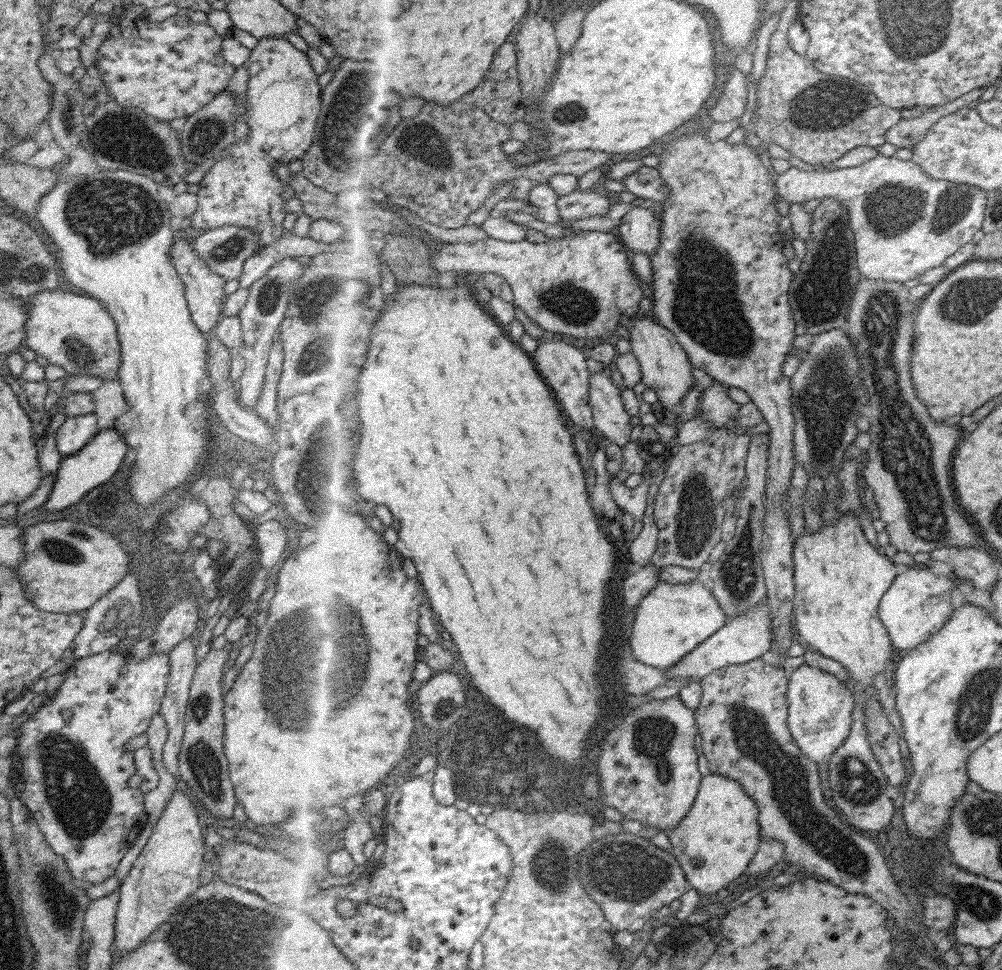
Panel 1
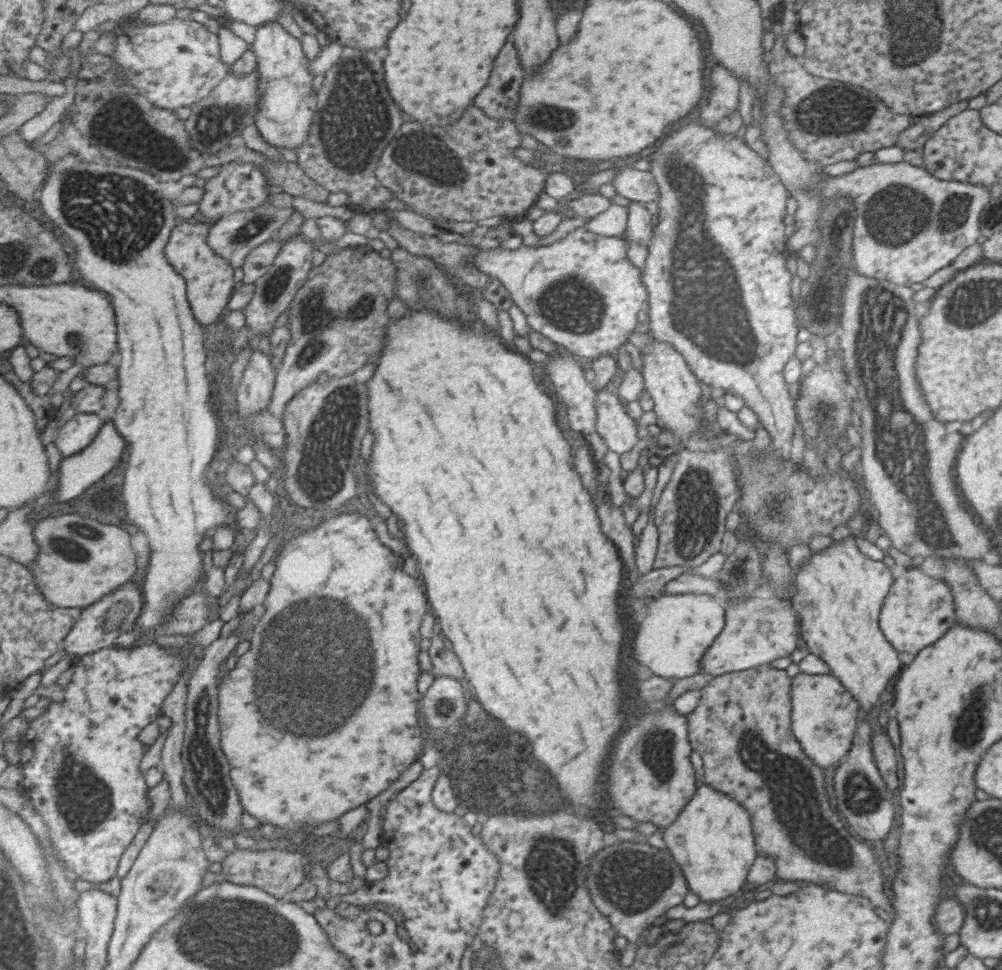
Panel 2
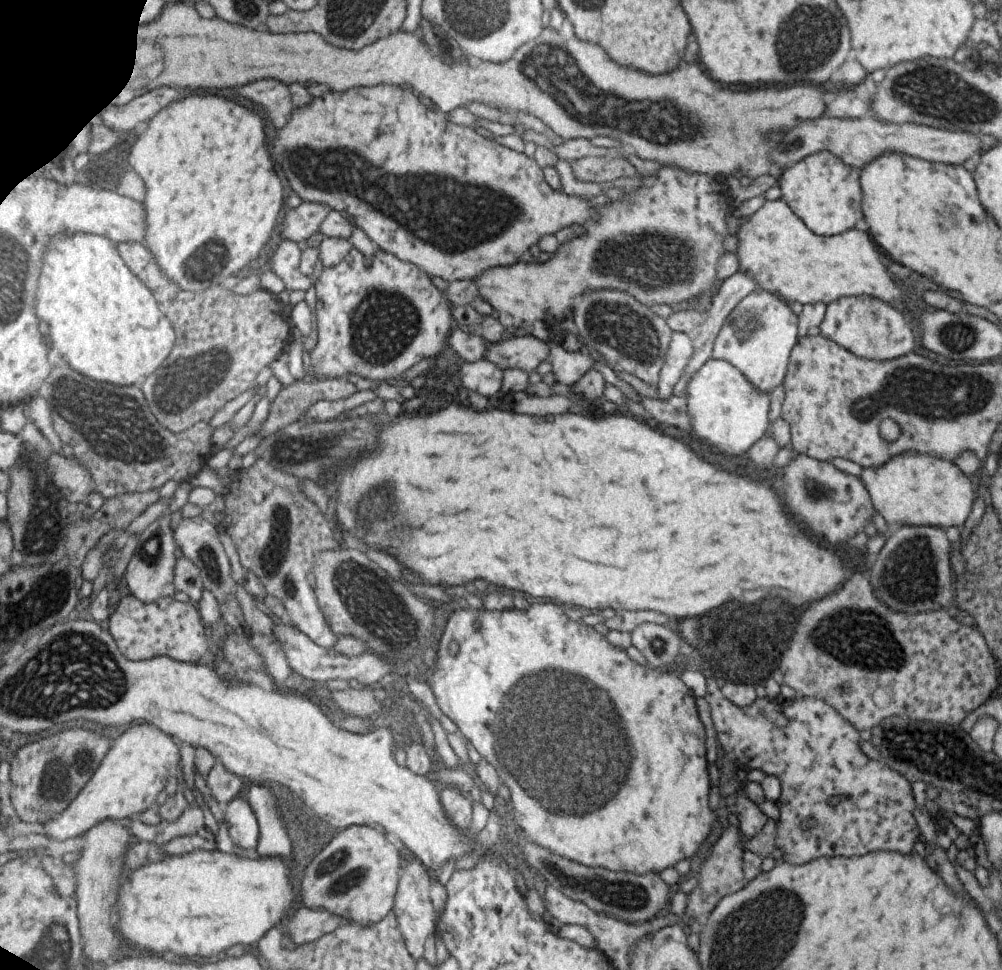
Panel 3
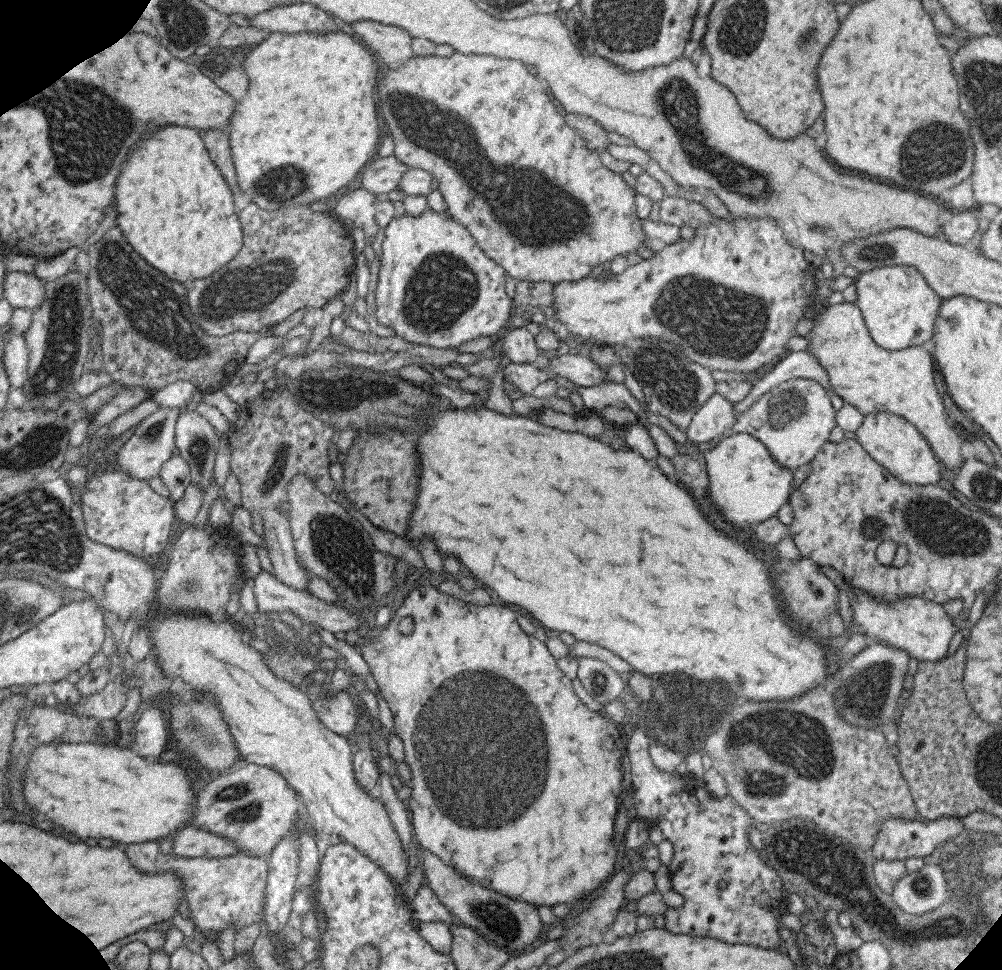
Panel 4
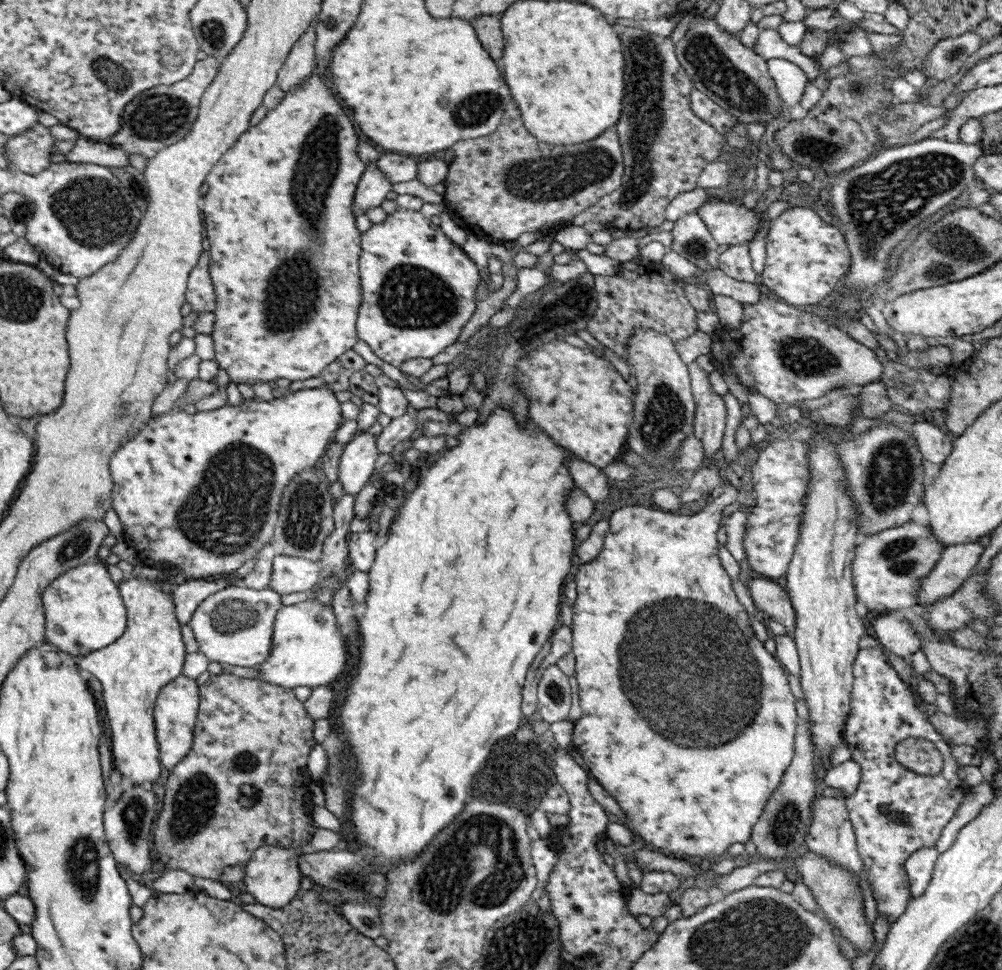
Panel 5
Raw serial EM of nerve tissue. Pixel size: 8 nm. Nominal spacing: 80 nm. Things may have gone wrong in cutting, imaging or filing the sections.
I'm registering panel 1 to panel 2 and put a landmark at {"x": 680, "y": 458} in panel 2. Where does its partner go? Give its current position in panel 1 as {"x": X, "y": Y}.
{"x": 681, "y": 453}

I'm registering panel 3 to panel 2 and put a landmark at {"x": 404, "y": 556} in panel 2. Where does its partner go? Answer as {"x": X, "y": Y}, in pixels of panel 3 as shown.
{"x": 512, "y": 605}

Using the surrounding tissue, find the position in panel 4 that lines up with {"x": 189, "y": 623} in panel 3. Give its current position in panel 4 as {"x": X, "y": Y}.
{"x": 161, "y": 520}

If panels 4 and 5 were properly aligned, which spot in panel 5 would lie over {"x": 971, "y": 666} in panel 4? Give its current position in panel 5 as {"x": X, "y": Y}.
{"x": 265, "y": 931}

